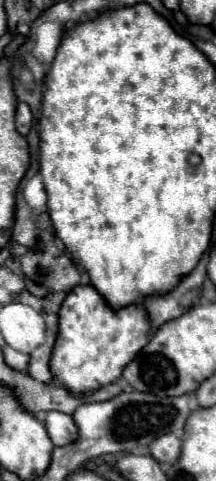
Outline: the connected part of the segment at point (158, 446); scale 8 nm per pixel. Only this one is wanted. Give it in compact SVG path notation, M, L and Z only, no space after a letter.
M162 434L148 448L150 448L150 456L154 460L174 462L180 456L180 438L176 438L176 434Z

